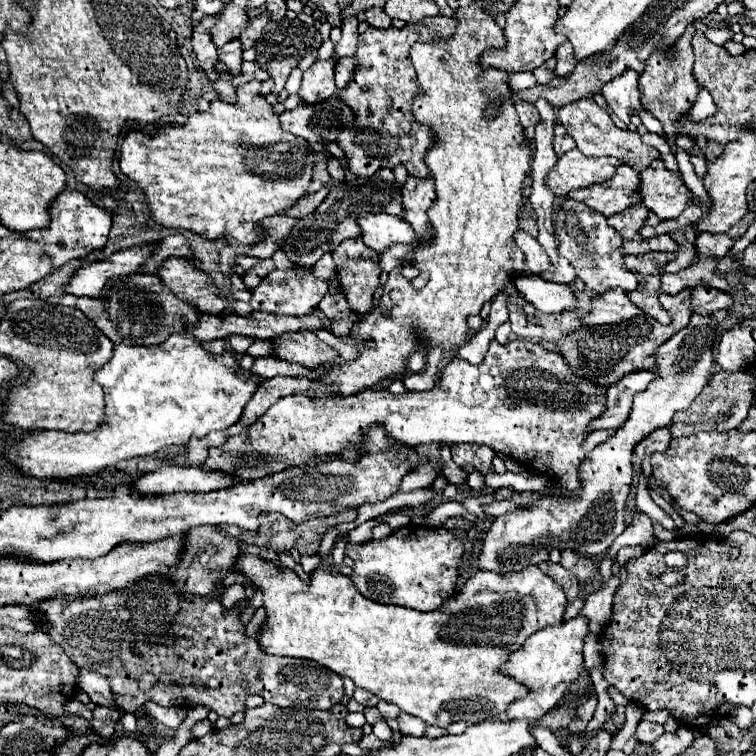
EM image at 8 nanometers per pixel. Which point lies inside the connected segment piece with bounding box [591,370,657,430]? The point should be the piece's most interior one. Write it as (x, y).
(620, 395)

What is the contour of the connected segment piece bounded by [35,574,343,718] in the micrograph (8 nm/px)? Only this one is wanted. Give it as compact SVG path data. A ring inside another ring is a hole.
M165 574L145 576L131 582L127 588L107 592L103 596L85 596L73 598L71 602L63 598L43 600L35 606L39 612L47 616L51 628L47 634L57 644L67 648L67 656L75 662L77 668L99 672L107 678L115 704L125 712L135 712L147 700L157 702L159 706L181 706L181 702L189 706L207 706L215 710L219 716L231 718L235 712L245 710L245 700L249 694L259 694L265 702L275 704L279 708L309 708L309 710L331 710L343 698L343 682L341 676L323 668L315 660L297 660L283 656L269 656L261 650L257 638L249 638L245 634L245 624L241 622L241 614L247 608L247 600L237 602L233 608L225 608L221 604L223 598L223 582L215 584L213 592L207 596L191 596L189 592L177 592L175 582ZM151 672L157 676L157 684L151 690L139 688L139 678Z

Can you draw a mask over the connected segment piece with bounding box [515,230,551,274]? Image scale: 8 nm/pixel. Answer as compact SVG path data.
M519 230L515 234L515 244L525 252L525 260L527 260L527 266L529 266L531 272L539 274L539 272L549 270L551 260L549 260L547 252L541 248L541 244L533 236L529 236L527 232Z

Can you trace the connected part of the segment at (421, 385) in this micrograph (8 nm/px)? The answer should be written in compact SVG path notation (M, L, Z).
M433 348L429 354L437 354L437 360L429 360L427 364L427 370L423 370L421 374L411 374L403 380L405 388L407 390L413 390L413 392L423 392L423 390L431 390L435 386L435 376L437 376L437 364L439 360L443 358L443 350L439 348Z

